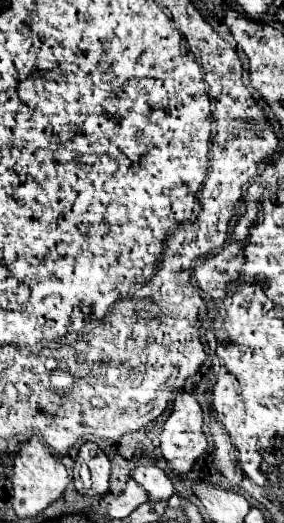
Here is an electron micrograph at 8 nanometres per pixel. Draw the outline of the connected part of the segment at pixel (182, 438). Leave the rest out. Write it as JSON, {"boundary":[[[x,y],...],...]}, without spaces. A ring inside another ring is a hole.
{"boundary":[[[180,391],[176,401],[174,401],[174,409],[170,413],[170,417],[164,423],[162,435],[160,435],[160,457],[168,463],[168,469],[178,475],[184,477],[192,471],[196,459],[200,459],[206,451],[206,435],[202,433],[202,409],[198,405],[198,401],[194,399],[194,395]]]}

